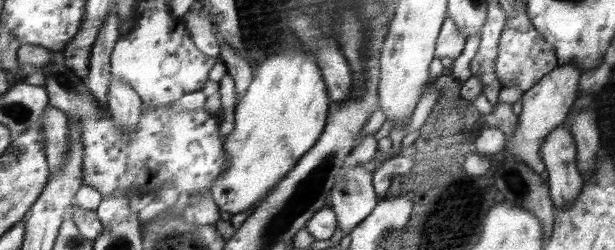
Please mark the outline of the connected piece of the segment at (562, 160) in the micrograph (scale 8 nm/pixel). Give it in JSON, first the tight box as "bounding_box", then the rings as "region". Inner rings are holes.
{"bounding_box":[541,127,584,208],"region":[[[557,127],[542,143],[541,156],[548,171],[549,195],[555,208],[572,204],[580,194],[584,181],[576,169],[576,145],[572,132]]]}

